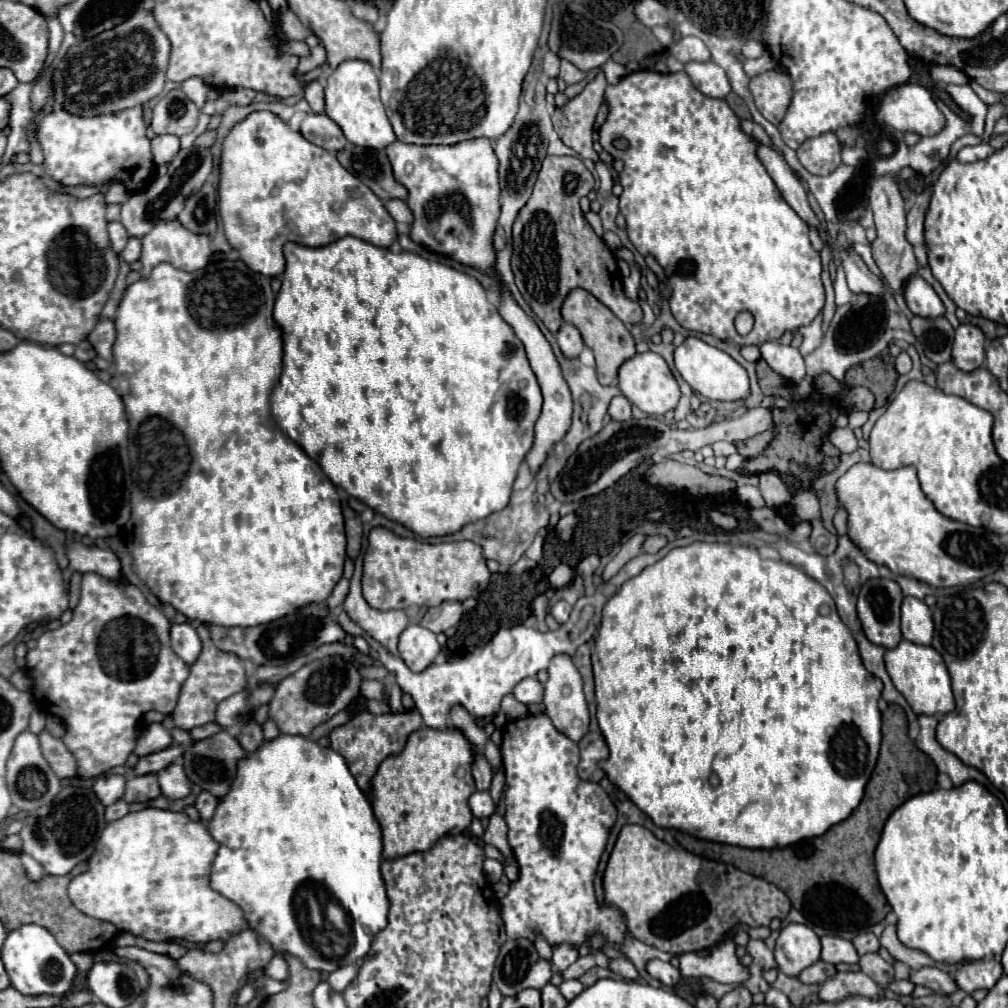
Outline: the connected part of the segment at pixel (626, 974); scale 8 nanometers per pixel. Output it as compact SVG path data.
M622 957L610 959L608 969L610 969L612 973L620 975L622 979L632 979L632 981L636 981L636 979L640 977L640 975L638 975L638 971L636 971L636 967L634 967L634 965L632 965L628 959L622 959Z

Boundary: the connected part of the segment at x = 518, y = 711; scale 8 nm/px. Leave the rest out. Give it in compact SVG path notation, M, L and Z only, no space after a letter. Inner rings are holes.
M506 695L500 703L500 711L506 713L510 719L520 719L520 717L526 717L528 715L528 707L524 703L518 703L514 699L514 695Z

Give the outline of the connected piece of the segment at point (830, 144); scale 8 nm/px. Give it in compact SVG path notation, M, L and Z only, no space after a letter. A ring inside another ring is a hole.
M824 133L816 139L808 139L798 147L800 163L814 175L828 175L832 173L840 161L840 141L834 133Z

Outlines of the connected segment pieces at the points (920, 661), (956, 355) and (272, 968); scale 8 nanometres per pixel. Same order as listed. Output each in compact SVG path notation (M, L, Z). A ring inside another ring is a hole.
M902 639L894 649L886 651L884 661L894 687L904 695L904 699L918 715L946 715L954 709L950 675L946 671L946 665L942 663L942 655L938 655L934 647L922 647L916 643L906 643Z
M964 323L956 329L952 345L952 361L962 371L974 371L982 367L986 351L986 335L970 323Z
M276 955L276 957L268 963L268 967L264 969L264 973L266 973L268 977L272 977L272 979L284 981L284 979L288 977L288 963L286 963L286 959L284 959L282 955Z

